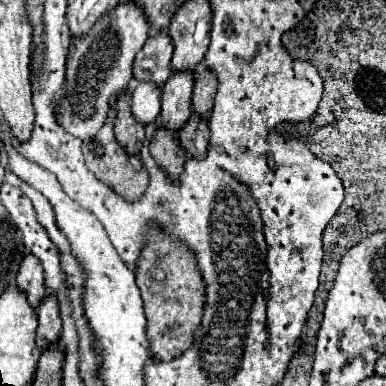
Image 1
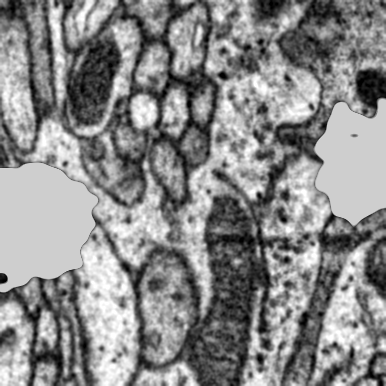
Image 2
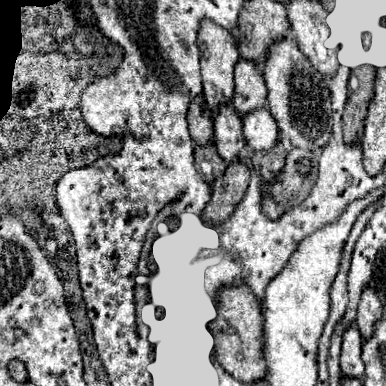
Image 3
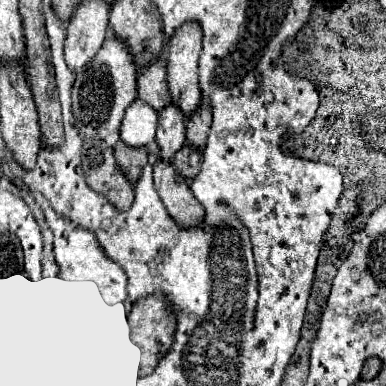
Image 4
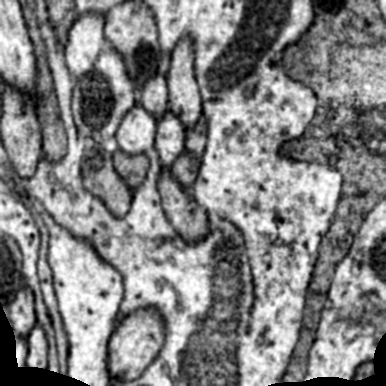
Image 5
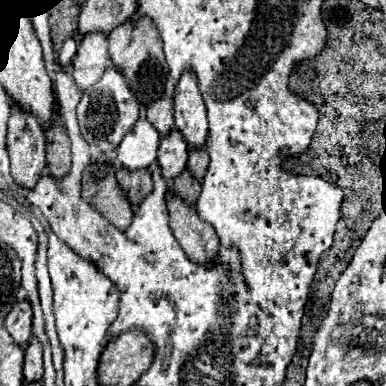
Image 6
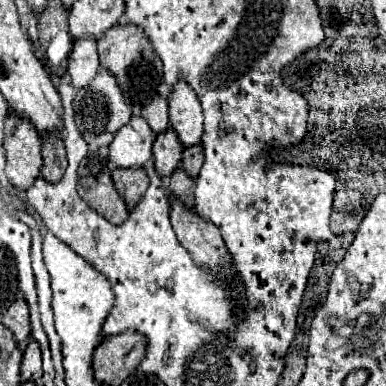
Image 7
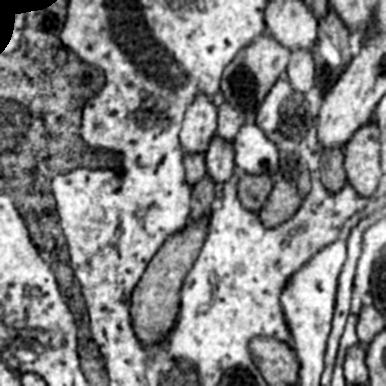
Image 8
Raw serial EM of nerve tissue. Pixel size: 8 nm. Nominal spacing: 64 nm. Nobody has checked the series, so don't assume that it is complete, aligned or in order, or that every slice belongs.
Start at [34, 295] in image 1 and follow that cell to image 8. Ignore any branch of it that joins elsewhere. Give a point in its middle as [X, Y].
[370, 323]

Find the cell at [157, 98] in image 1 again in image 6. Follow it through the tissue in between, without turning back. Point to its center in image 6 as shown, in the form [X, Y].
[139, 149]

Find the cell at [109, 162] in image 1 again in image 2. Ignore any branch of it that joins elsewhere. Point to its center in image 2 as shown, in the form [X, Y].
[122, 179]

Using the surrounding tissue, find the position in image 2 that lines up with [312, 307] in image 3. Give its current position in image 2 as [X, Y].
[83, 294]

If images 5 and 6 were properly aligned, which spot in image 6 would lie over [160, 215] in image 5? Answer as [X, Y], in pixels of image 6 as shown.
[163, 224]

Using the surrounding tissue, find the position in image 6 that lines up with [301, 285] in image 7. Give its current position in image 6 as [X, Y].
[302, 298]

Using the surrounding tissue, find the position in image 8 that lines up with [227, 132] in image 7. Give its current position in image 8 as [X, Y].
[158, 132]

